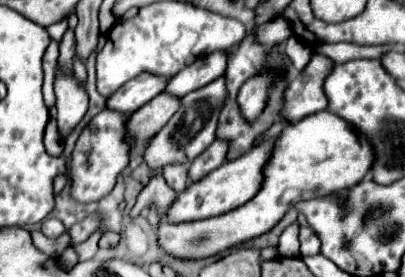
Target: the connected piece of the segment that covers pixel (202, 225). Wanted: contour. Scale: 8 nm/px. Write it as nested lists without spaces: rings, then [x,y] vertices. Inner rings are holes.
[[[330,111],[308,115],[288,125],[276,139],[274,155],[264,167],[262,189],[254,199],[218,217],[190,223],[160,223],[158,243],[170,255],[184,259],[204,259],[224,253],[230,247],[236,247],[270,231],[292,207],[288,205],[290,191],[300,191],[300,199],[326,197],[332,193],[340,193],[342,189],[346,191],[370,173],[374,157],[376,155],[372,153],[372,145],[368,143],[368,139],[362,133],[354,131],[352,125],[346,123],[342,117]]]

